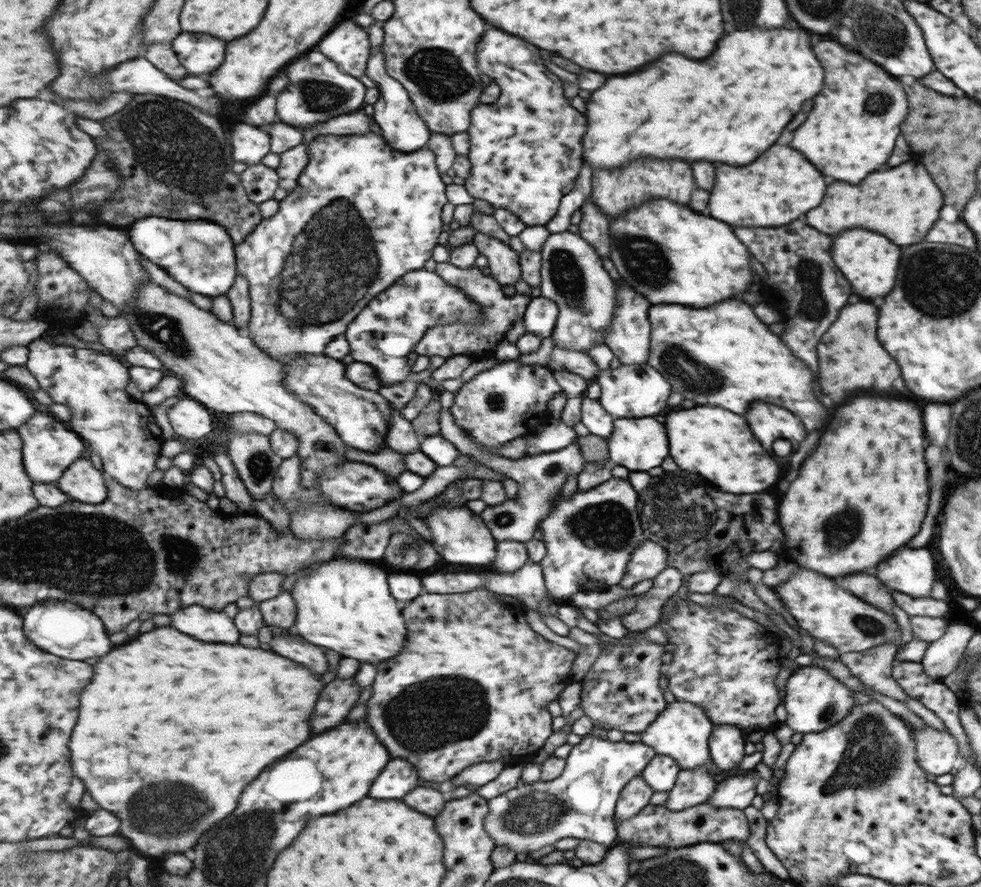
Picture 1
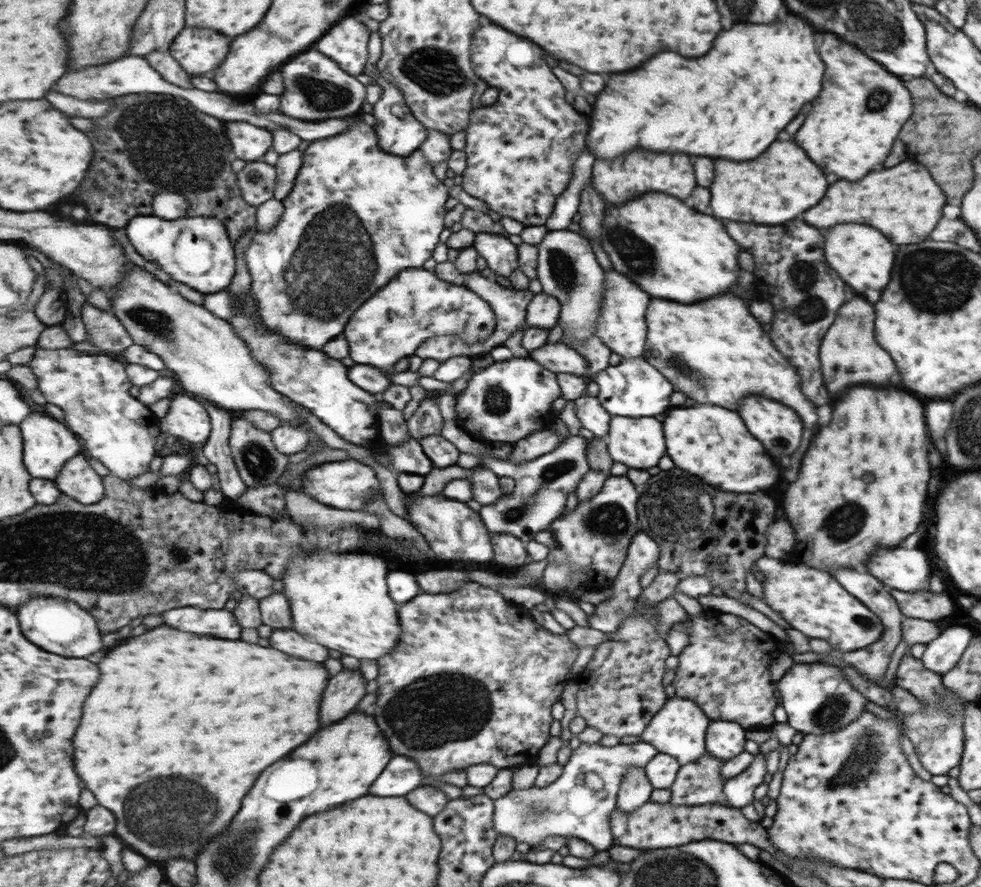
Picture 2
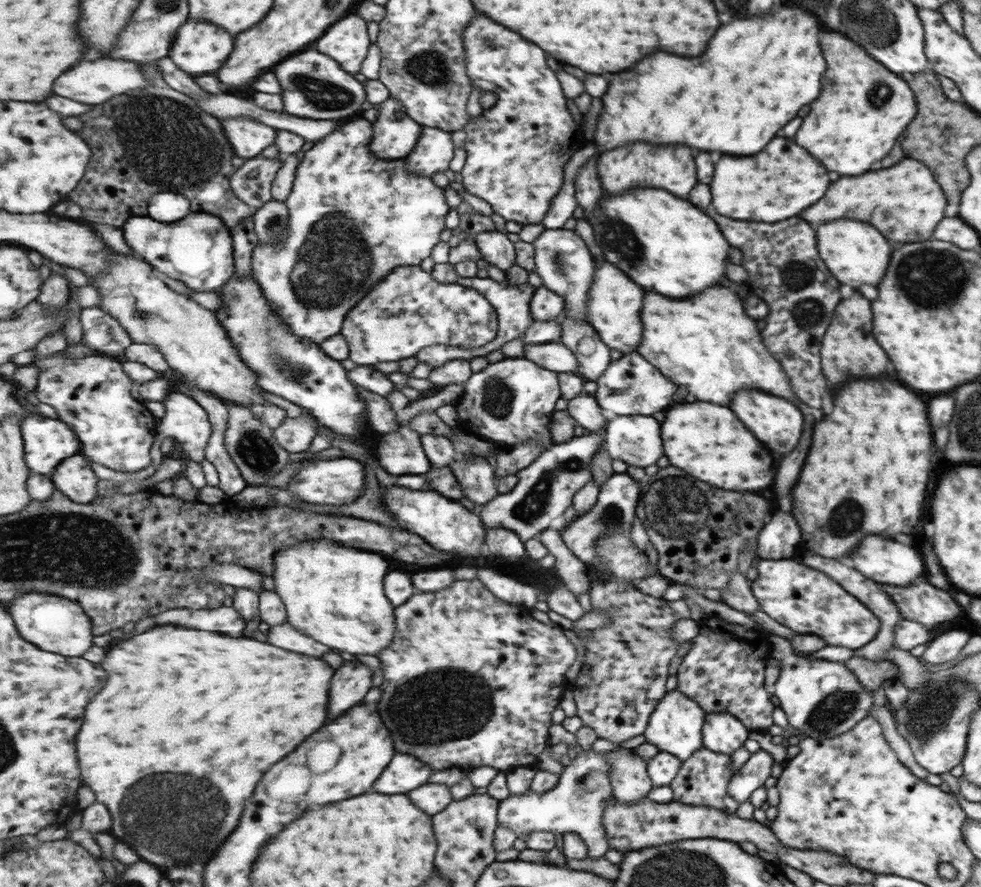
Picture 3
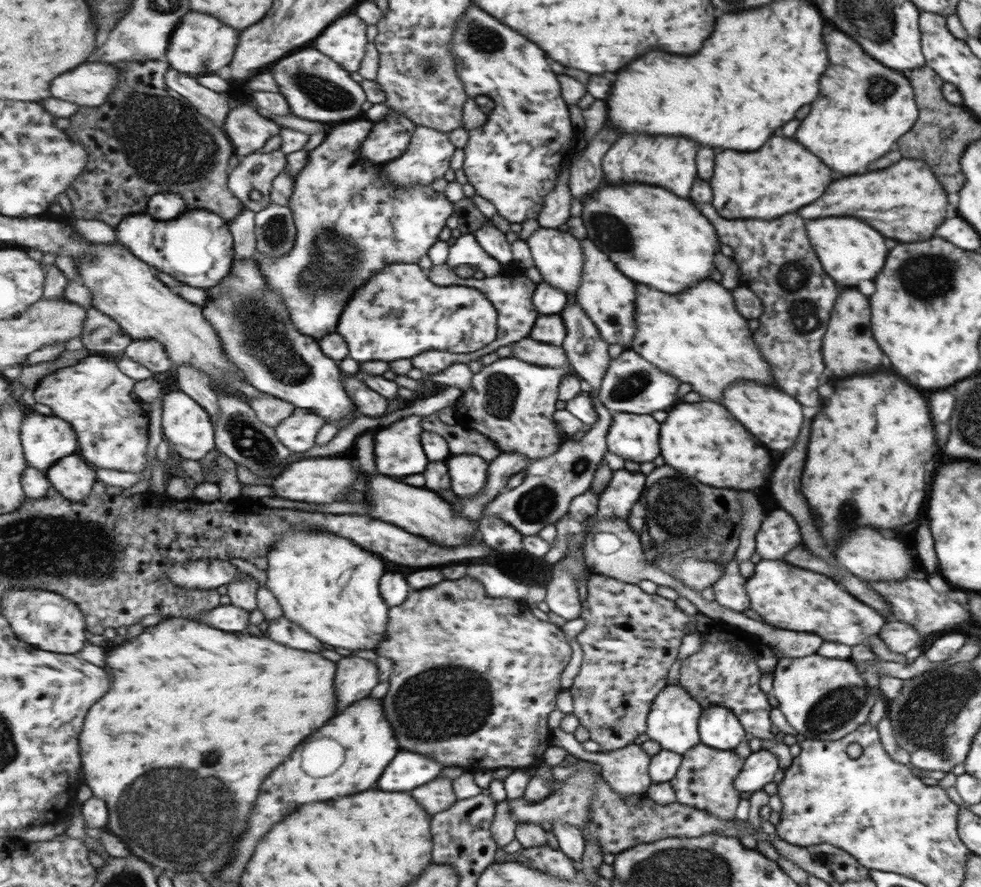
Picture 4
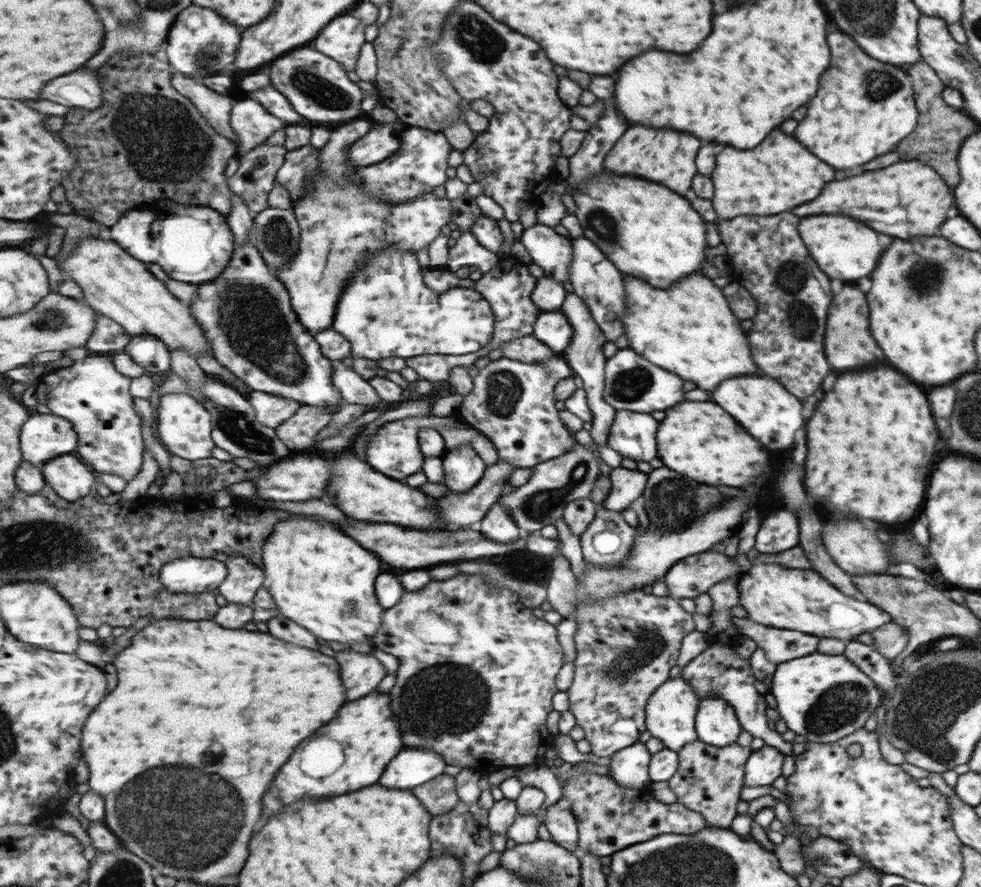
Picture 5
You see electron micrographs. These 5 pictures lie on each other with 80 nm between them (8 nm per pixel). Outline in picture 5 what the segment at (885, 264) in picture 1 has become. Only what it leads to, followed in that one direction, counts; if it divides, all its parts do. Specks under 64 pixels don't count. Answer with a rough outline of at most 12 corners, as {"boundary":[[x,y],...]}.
{"boundary":[[847,216],[801,218],[801,238],[829,278],[867,276],[877,234]]}

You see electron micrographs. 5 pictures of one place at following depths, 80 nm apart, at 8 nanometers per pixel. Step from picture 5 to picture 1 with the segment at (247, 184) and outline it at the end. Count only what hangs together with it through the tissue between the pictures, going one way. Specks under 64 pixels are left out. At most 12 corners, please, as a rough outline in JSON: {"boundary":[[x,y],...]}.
{"boundary":[[248,165],[242,185],[257,204],[276,198],[278,169]]}

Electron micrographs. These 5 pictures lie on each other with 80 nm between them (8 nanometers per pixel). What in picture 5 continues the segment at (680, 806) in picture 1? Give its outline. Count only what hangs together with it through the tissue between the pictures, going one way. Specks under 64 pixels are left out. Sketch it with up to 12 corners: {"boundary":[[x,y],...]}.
{"boundary":[[696,740],[676,751],[675,802],[729,829],[749,746]]}

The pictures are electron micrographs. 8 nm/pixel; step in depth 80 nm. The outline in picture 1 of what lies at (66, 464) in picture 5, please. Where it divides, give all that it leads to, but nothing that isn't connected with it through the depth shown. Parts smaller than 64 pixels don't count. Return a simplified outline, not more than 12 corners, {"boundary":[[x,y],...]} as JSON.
{"boundary":[[83,457],[57,485],[87,504],[108,499],[106,473]]}

